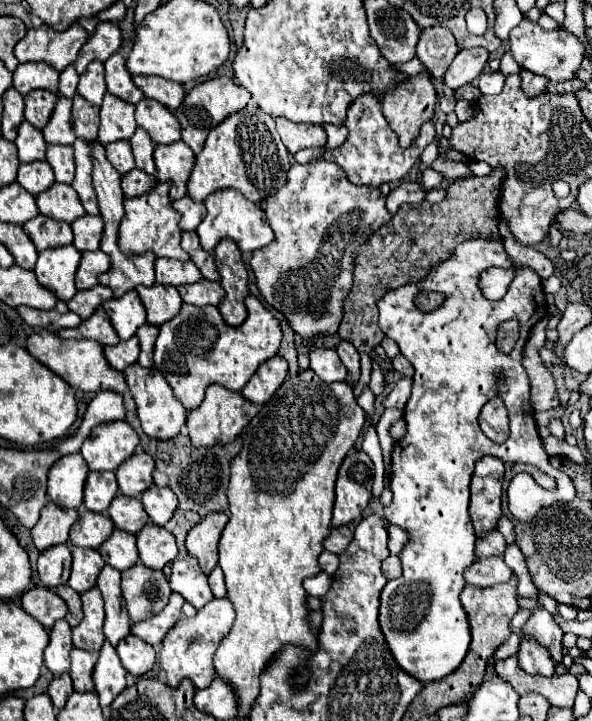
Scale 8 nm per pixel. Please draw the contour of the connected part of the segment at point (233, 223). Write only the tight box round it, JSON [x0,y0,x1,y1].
[196,189,274,253]

